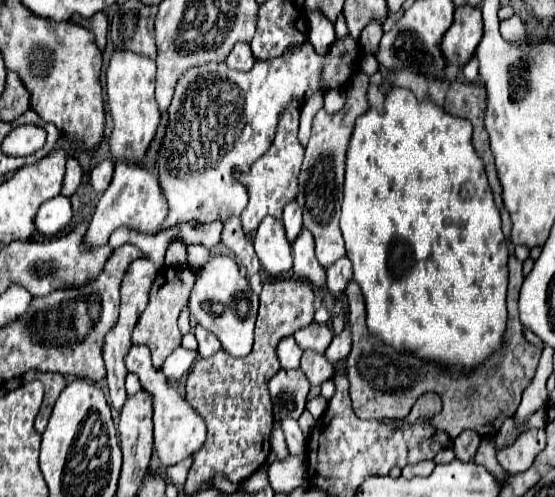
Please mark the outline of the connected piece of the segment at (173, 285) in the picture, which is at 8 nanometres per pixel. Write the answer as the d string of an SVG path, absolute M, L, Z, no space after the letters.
M166 266L158 278L154 280L154 286L150 288L150 298L148 298L148 306L146 310L140 314L138 324L132 332L132 344L144 344L150 348L152 352L152 364L154 368L160 368L164 364L164 360L180 346L182 334L178 330L178 314L184 308L184 304L188 302L190 290L194 286L194 272L188 266Z

